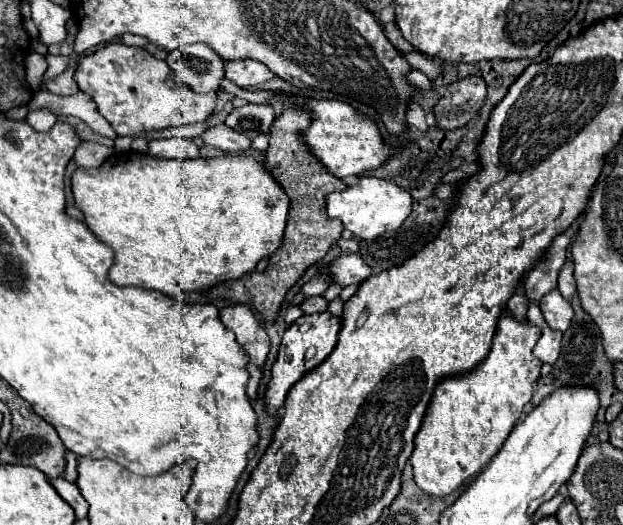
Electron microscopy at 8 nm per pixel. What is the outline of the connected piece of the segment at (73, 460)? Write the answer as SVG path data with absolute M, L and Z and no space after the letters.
M67 452L67 456L65 456L67 464L65 464L65 474L63 476L67 476L69 480L77 480L77 458L79 456L75 456L75 452Z

